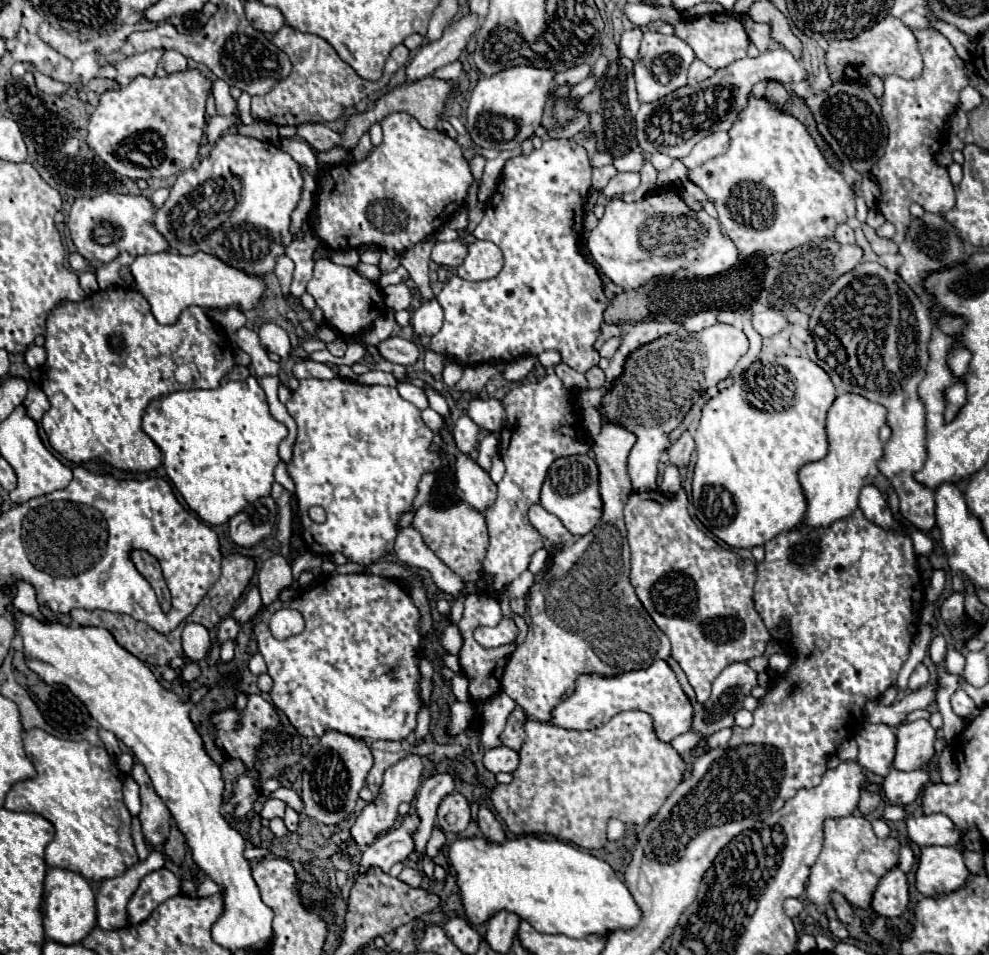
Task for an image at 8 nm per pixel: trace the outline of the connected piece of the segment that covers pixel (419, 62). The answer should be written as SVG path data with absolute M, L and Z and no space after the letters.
M467 14L455 24L447 26L443 36L437 42L429 42L427 46L419 48L413 60L405 68L405 80L415 82L425 76L431 76L437 68L451 64L461 56L465 50L471 34L477 30L479 18L475 14Z

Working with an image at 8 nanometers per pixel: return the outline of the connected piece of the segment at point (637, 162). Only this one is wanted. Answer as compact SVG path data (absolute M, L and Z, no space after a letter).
M635 150L635 152L629 152L629 154L621 156L621 158L615 158L613 166L619 172L639 172L641 166L643 166L643 162L645 162L645 156Z

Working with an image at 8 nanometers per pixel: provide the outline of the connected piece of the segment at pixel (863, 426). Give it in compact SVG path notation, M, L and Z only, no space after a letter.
M839 394L837 400L833 402L829 414L827 414L827 436L829 436L829 454L819 460L819 462L811 462L805 464L799 470L799 484L805 492L807 498L807 514L801 522L801 526L805 528L825 528L831 526L833 522L847 518L849 514L853 514L857 510L857 500L859 500L859 492L863 486L873 484L875 476L879 474L877 462L883 456L883 444L879 440L879 428L885 424L885 416L887 410L881 404L875 404L859 394Z

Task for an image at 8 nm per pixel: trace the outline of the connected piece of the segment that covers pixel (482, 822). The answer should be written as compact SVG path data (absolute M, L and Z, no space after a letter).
M479 808L479 828L483 832L483 838L489 838L489 842L505 842L503 826L487 808Z

